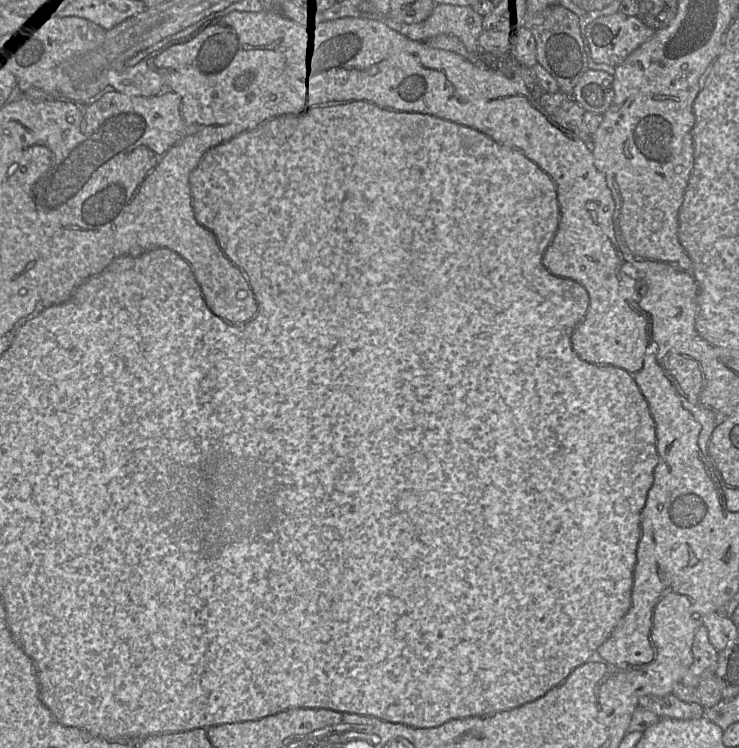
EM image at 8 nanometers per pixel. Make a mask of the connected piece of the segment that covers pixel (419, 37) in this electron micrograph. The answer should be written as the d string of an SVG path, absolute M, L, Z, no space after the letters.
M438 3L431 14L419 23L397 23L387 16L384 24L414 41L425 42L437 35L450 34L457 37L471 53L481 48L477 39L483 31L483 19L471 6Z

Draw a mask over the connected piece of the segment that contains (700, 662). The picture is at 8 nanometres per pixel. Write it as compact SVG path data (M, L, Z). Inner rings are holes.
M700 626L695 633L692 644L693 663L683 677L685 686L698 687L701 681L716 675L718 651L710 643L705 626Z

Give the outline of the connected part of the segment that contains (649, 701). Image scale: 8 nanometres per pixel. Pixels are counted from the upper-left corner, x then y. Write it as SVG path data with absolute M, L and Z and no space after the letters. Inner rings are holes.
M673 693L665 696L643 696L639 706L650 710L660 718L691 720L703 717L704 708L697 702L687 703L678 699Z

